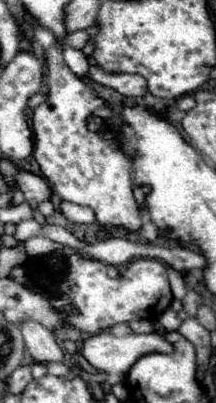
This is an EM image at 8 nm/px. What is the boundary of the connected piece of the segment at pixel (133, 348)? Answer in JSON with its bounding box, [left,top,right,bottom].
[83,330,175,380]

